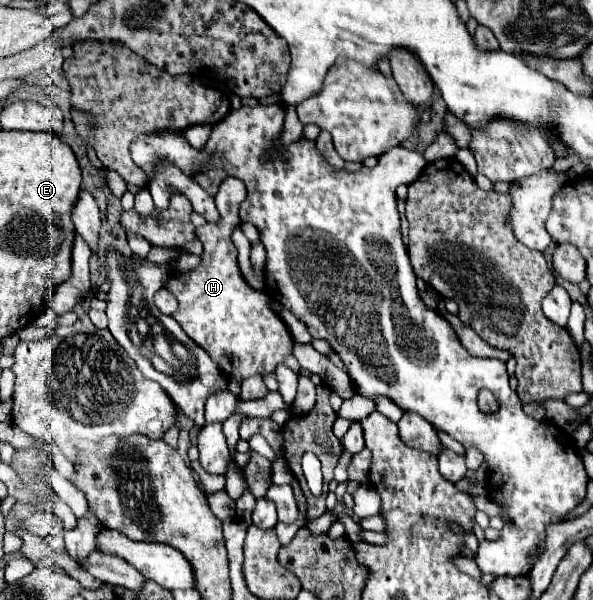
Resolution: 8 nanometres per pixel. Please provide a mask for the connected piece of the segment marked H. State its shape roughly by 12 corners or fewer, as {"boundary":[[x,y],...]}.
{"boundary":[[225,178],[173,318],[231,378],[273,372],[293,338],[237,266],[247,190]]}

